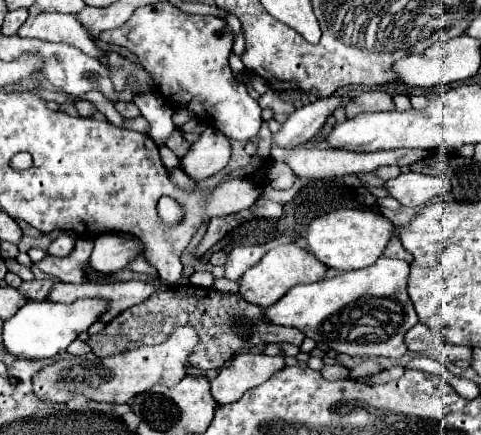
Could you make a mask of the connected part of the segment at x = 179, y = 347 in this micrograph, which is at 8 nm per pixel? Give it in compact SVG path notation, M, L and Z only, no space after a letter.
M179 327L171 337L159 345L143 345L115 357L71 357L59 359L33 377L33 391L49 403L67 403L69 399L83 395L91 401L105 403L127 403L135 395L147 391L149 387L163 383L175 385L187 375L187 357L199 345L199 335L193 327Z

